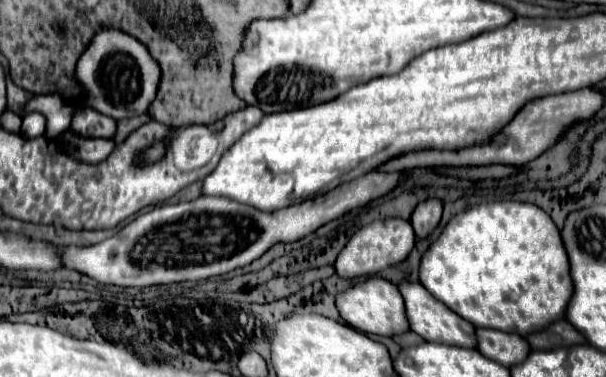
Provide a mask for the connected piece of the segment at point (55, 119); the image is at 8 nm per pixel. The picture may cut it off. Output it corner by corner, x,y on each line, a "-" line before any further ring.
47,94
47,96
35,96
27,104
25,112
41,112
47,118
47,138
57,138
69,128
75,106
67,106
61,100
61,96

